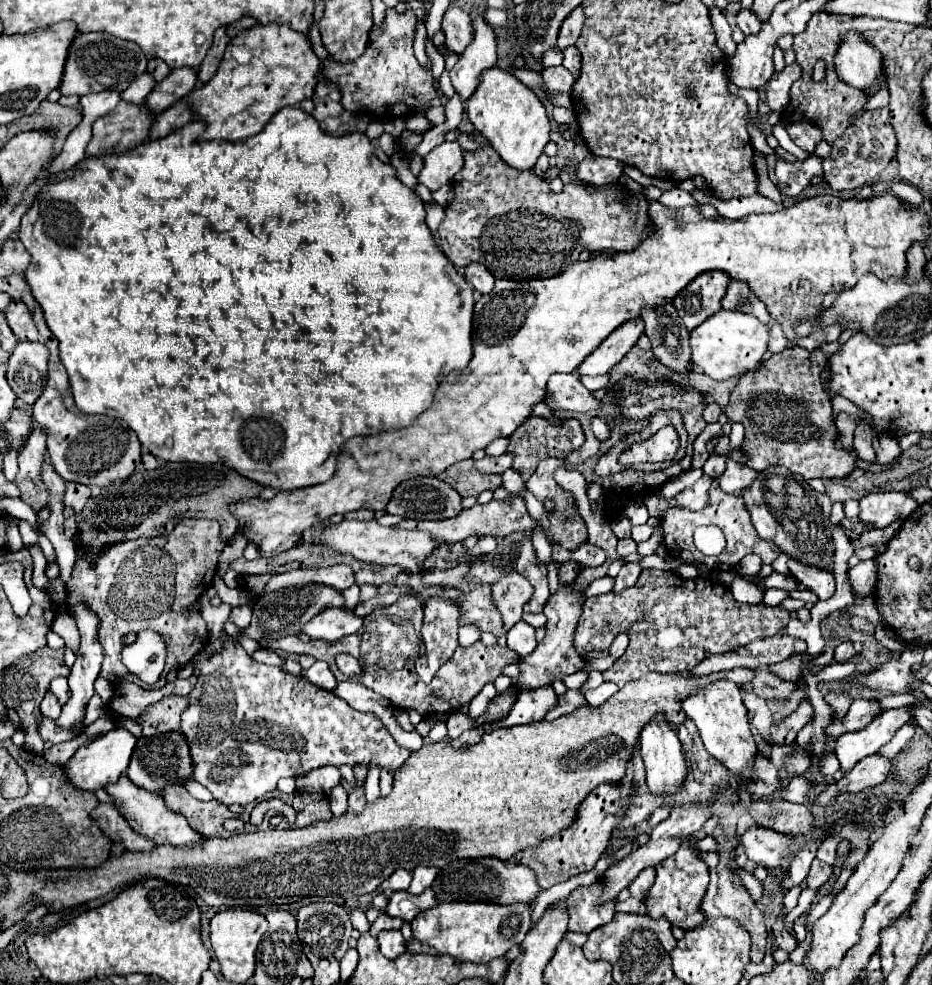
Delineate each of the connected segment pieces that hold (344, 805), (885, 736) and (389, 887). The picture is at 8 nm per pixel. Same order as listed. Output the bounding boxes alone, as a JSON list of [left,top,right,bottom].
[[329,785,348,817],[835,709,909,773],[381,867,411,891]]

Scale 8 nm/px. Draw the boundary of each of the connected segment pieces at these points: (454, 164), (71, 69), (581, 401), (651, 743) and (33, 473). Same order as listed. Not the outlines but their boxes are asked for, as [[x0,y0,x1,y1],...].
[[419,141,463,191],[59,33,147,95],[545,373,601,413],[639,713,687,793],[15,429,49,513]]

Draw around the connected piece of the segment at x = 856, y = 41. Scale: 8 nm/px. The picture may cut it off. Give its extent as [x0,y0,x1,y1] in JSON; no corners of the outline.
[835,31,881,89]

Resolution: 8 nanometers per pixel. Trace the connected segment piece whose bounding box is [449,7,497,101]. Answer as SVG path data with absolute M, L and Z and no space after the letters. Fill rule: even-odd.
M475 7L471 13L471 21L475 25L475 39L469 49L459 57L459 63L449 71L451 83L455 93L461 97L461 101L467 101L475 89L479 87L481 73L485 69L495 67L497 61L497 45L495 45L495 33L487 25L483 17L485 7Z

